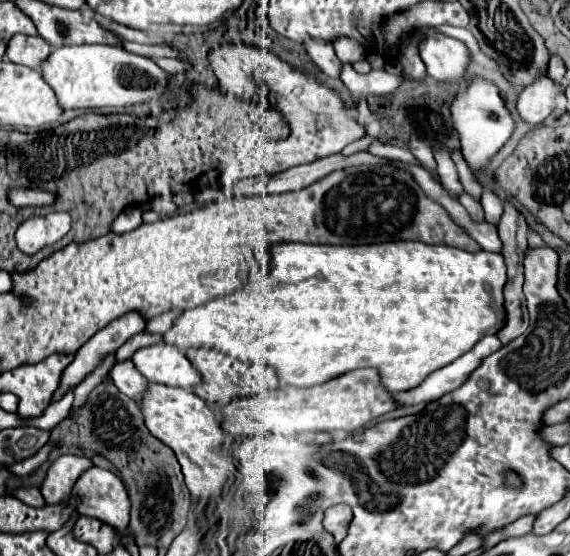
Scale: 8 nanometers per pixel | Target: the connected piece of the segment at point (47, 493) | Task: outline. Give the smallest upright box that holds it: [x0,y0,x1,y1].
[40,455,92,505]

